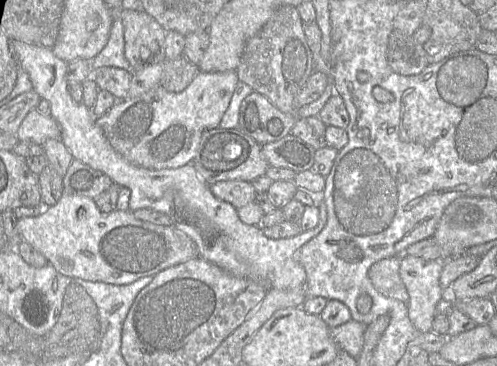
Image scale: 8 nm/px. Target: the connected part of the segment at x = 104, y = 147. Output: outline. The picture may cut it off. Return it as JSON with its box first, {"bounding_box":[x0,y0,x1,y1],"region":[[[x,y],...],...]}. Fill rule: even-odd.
{"bounding_box":[16,40,327,290],"region":[[[16,40],[16,50],[32,82],[33,90],[42,99],[46,99],[50,103],[51,117],[59,125],[61,140],[74,159],[103,172],[119,186],[130,189],[129,210],[133,212],[145,208],[166,214],[171,218],[172,225],[175,228],[183,231],[192,239],[197,246],[199,257],[216,264],[234,276],[263,283],[268,289],[291,290],[297,287],[306,288],[307,276],[305,269],[294,259],[293,255],[297,249],[316,237],[326,225],[327,209],[324,201],[319,202],[319,221],[315,228],[302,231],[294,237],[270,239],[263,233],[262,226],[243,223],[238,216],[237,209],[232,204],[216,198],[211,192],[209,185],[200,178],[192,163],[174,169],[148,169],[132,164],[118,153],[110,144],[102,128],[97,125],[97,117],[94,116],[92,111],[83,103],[77,103],[72,99],[66,79],[68,63],[55,56],[52,48]]]}

